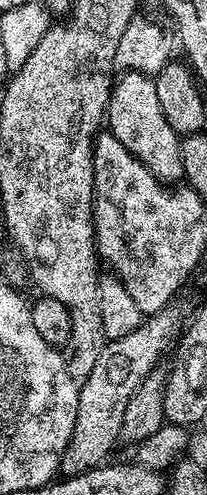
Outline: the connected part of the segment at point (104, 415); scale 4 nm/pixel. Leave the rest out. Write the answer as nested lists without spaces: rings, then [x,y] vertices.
[[[166,307],[146,316],[139,328],[131,331],[131,335],[123,335],[123,339],[114,341],[106,340],[91,375],[87,375],[79,385],[79,411],[75,415],[75,431],[61,460],[60,472],[65,477],[98,469],[110,460],[109,452],[116,447],[117,441],[122,440],[123,415],[127,412],[131,395],[135,395],[139,383],[147,379],[150,371],[158,368],[161,356],[169,348],[169,352],[174,348],[182,329],[183,321],[181,325],[176,311],[173,307]]]

